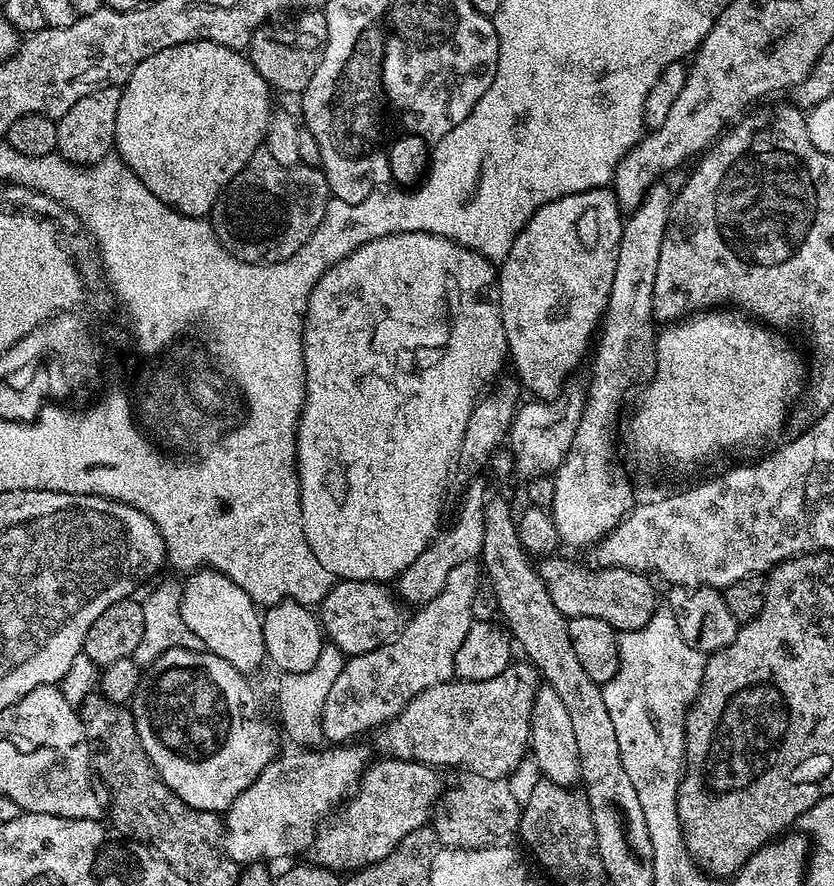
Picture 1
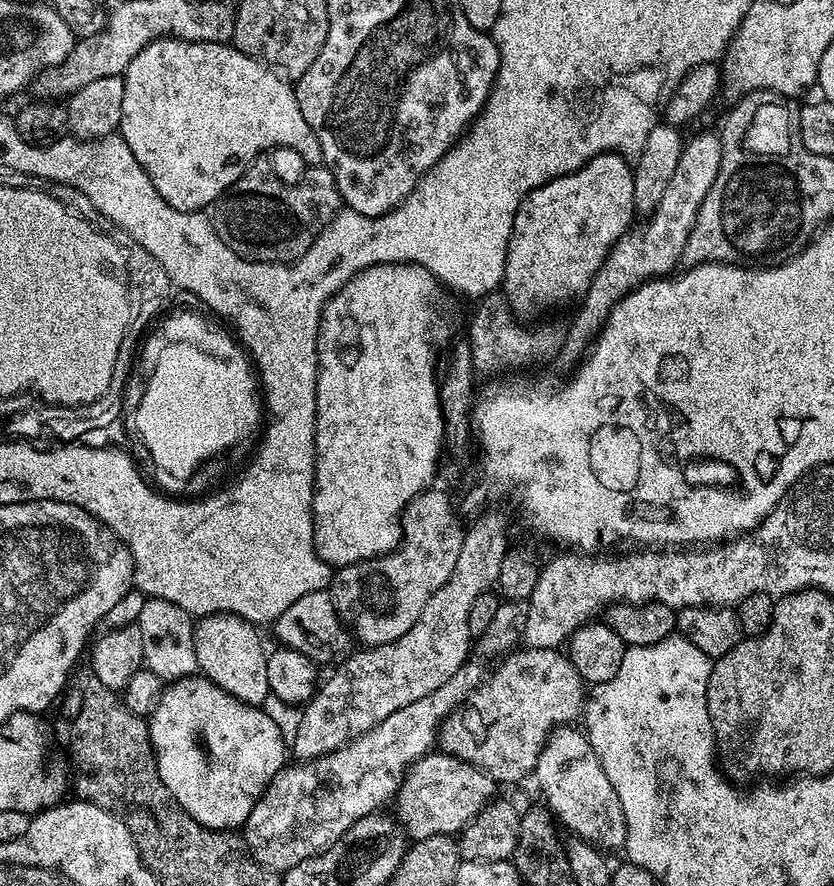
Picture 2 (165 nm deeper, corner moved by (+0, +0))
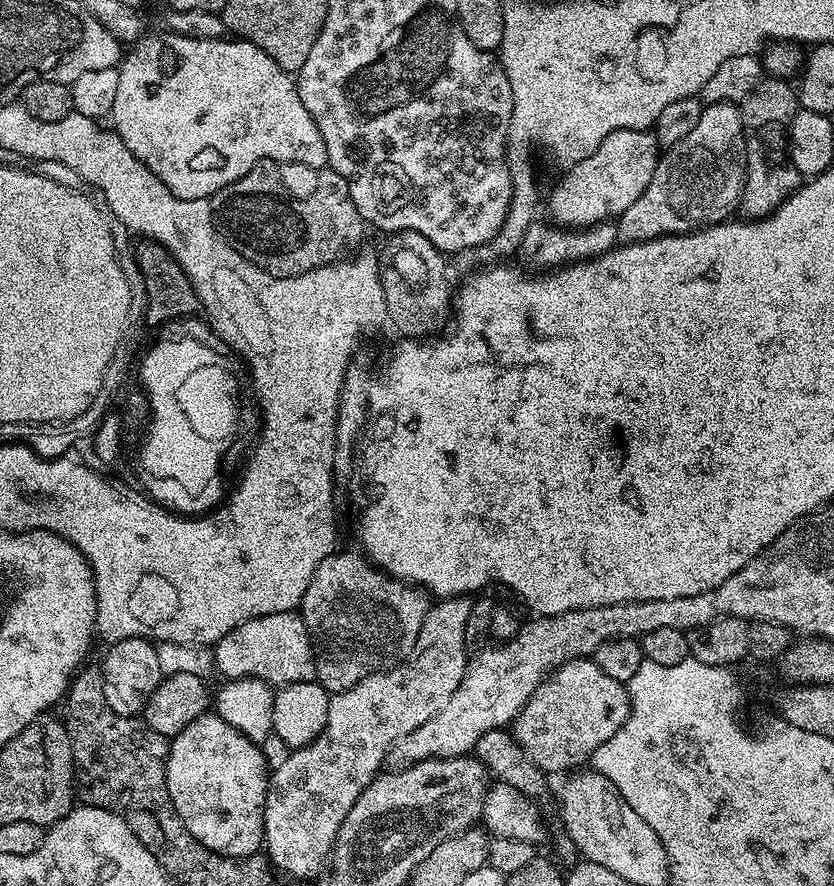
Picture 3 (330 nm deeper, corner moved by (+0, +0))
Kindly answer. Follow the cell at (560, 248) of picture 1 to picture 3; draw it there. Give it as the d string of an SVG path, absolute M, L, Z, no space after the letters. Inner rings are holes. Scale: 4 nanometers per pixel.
M639 128L638 130L614 130L614 134L606 134L602 138L602 146L590 158L582 158L582 162L571 165L568 172L552 188L548 196L548 212L551 223L562 228L588 228L591 224L605 223L609 218L618 218L630 207L646 186L650 186L650 178L654 178L654 170L662 155L662 145L656 139L655 131Z

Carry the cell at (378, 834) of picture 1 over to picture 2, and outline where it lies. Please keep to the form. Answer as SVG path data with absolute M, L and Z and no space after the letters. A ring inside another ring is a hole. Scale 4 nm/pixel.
M433 750L415 764L408 765L408 772L394 797L394 816L413 841L431 836L452 836L463 832L464 827L476 819L476 815L497 795L496 788L498 789L497 781L487 776L482 769L457 756L450 756L443 750Z

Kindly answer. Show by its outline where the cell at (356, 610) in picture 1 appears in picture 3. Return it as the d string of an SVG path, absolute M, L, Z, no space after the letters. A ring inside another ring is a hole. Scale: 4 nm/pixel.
M299 611L259 616L238 625L214 645L214 668L229 681L262 679L271 686L316 680L316 654Z

